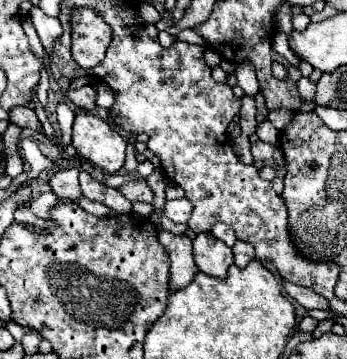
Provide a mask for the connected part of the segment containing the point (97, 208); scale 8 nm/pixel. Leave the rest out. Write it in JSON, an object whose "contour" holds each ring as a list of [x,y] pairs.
{"contour":[[[85,196],[77,202],[85,212],[89,212],[89,214],[93,214],[93,216],[113,216],[116,214],[111,208],[107,208],[105,204],[101,204],[101,202],[91,202],[91,200],[87,200]]]}

